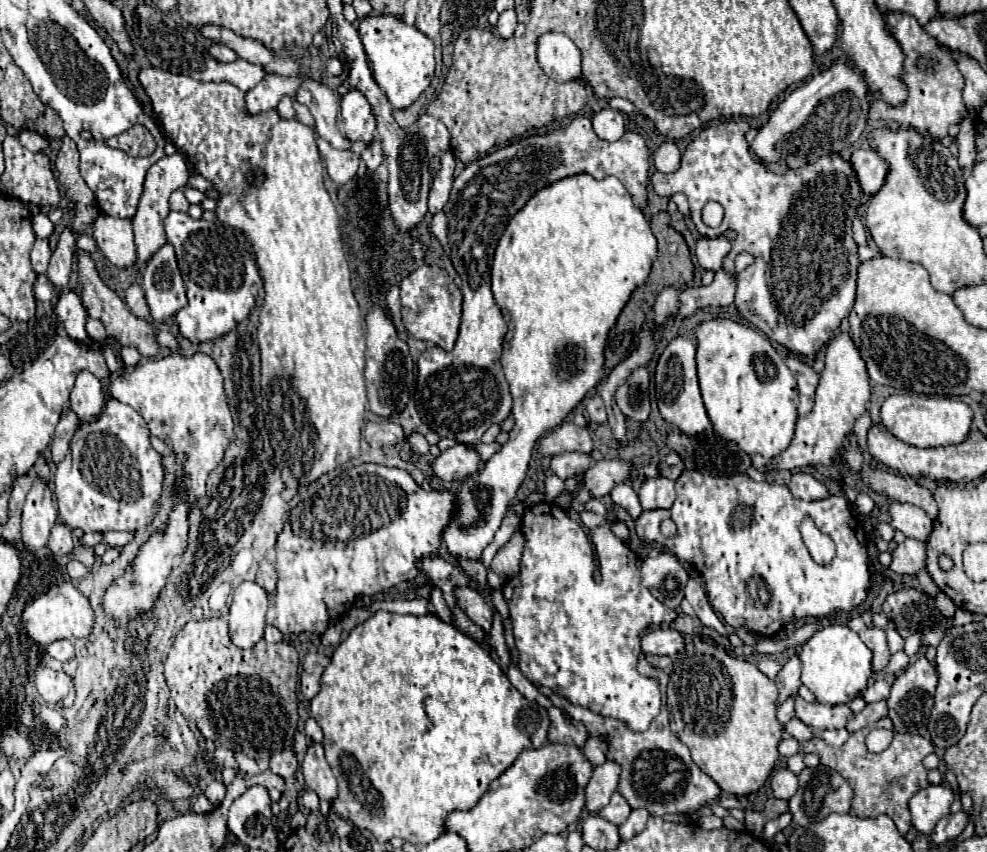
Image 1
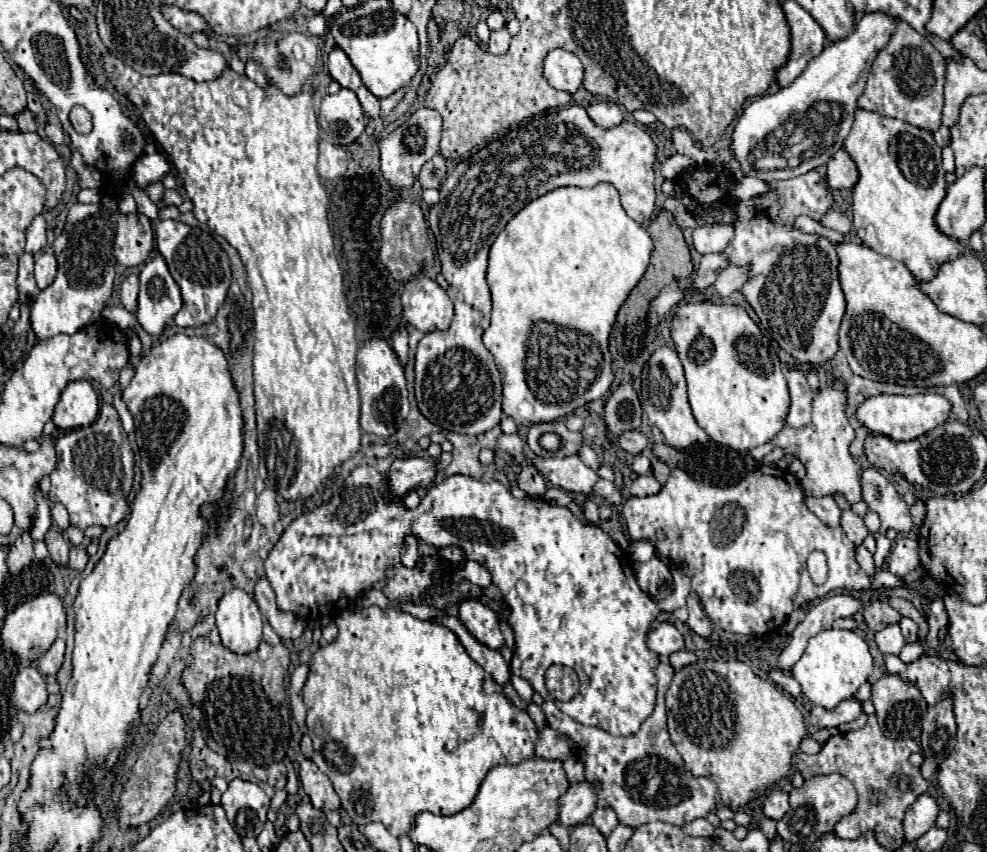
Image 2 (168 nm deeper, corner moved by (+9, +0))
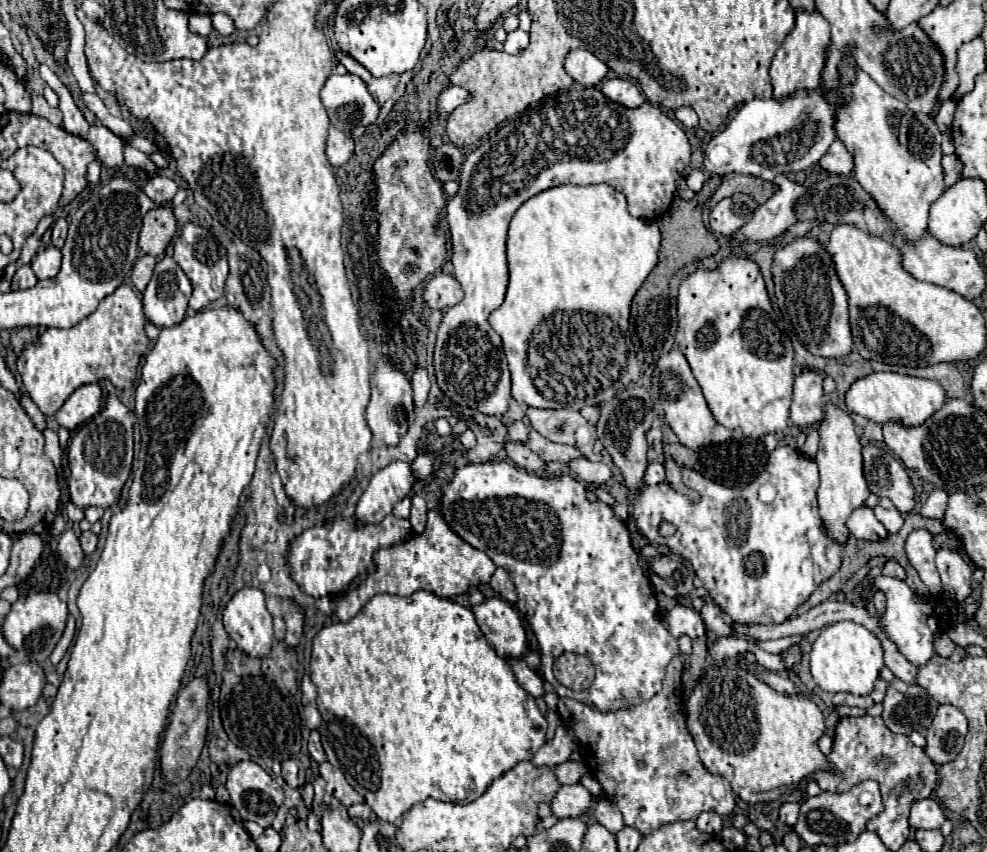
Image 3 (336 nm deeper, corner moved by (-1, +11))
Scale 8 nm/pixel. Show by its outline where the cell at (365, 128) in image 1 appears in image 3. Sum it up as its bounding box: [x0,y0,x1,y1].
[320,73,380,133]

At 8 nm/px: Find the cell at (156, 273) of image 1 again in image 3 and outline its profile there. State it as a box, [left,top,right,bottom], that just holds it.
[144,255,190,327]

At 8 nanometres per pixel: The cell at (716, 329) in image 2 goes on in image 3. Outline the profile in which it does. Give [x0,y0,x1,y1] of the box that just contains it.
[676,257,794,439]

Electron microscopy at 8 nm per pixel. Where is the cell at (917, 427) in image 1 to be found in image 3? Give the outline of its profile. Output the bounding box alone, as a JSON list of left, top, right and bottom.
[846,373,946,427]

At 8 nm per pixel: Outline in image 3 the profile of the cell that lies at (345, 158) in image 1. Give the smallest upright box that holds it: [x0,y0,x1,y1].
[326,129,354,167]

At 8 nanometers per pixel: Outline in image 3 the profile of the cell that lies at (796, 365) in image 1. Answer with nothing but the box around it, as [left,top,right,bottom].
[790,369,824,427]

